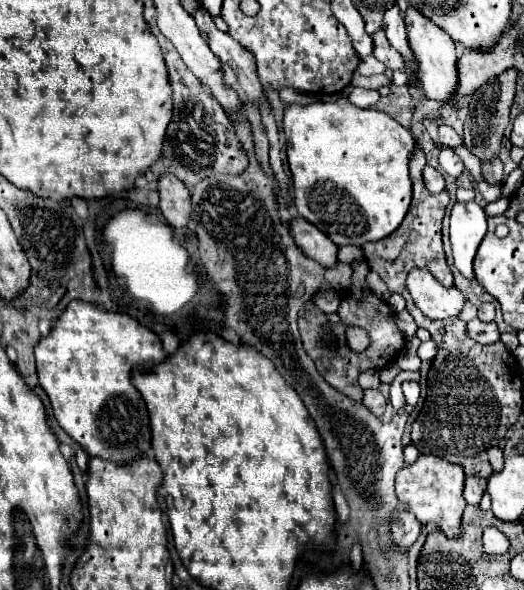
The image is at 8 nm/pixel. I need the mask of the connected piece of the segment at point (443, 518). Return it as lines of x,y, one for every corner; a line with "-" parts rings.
420,455
412,465
404,467
396,475
396,495
398,499
416,515
422,525
434,523
446,537
456,537
460,533
460,519
464,513
464,471
460,465
452,465
436,455

